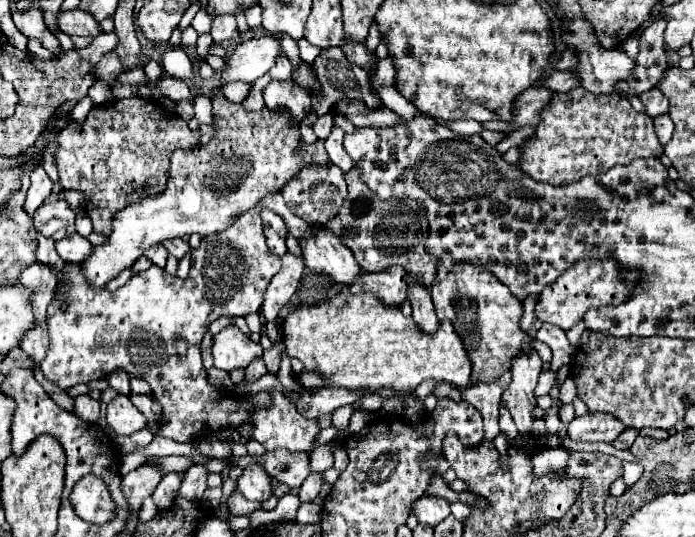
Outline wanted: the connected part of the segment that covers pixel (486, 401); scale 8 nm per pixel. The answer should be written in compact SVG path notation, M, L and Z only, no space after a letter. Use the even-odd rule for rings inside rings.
M505 372L501 378L497 378L495 382L489 384L479 384L473 388L465 388L461 392L461 398L469 404L473 404L485 422L485 442L491 442L497 434L499 434L499 402L501 402L501 394L503 390L507 390L511 382L511 374Z

